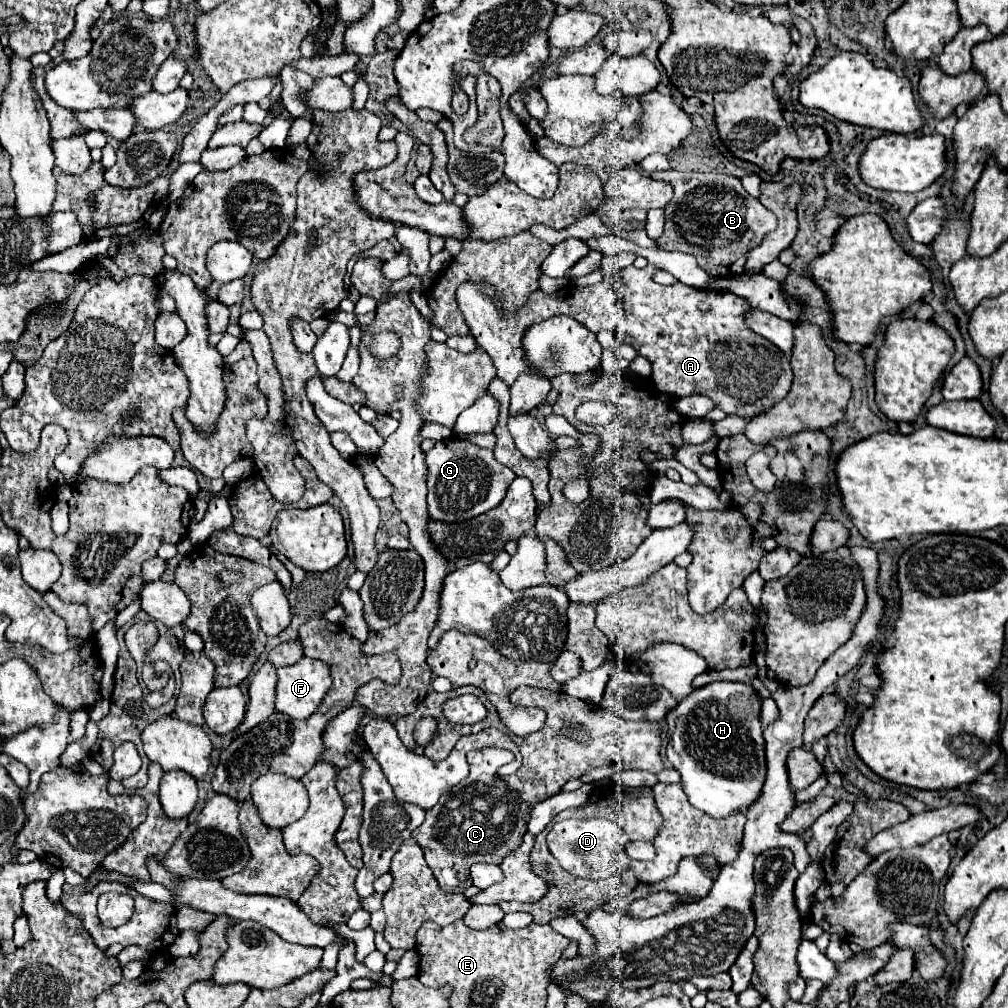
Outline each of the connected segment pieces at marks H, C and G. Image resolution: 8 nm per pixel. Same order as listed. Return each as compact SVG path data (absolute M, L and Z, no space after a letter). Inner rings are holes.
M711 682L693 690L667 714L667 722L675 722L669 746L677 752L677 756L667 758L681 774L681 786L689 802L711 818L727 818L749 810L763 790L767 762L761 702L763 698L751 684Z
M463 686L459 690L439 694L431 692L419 708L407 716L403 716L395 722L395 728L402 742L411 750L414 737L415 726L423 718L435 718L437 720L437 732L435 738L427 744L427 756L431 760L439 762L449 755L454 748L460 732L476 734L489 727L499 728L499 730L509 734L511 739L519 746L520 753L523 754L523 764L521 768L511 774L511 776L479 776L479 778L467 778L461 784L457 784L447 796L441 796L437 806L427 810L425 822L411 834L415 842L423 848L425 860L429 868L433 870L439 888L443 892L465 892L471 886L471 874L469 868L471 864L477 862L487 862L487 864L499 864L511 850L519 848L519 842L523 840L523 834L527 832L527 822L533 806L547 798L547 794L555 794L563 788L563 784L569 778L579 778L587 772L591 772L597 766L611 766L611 764L621 764L623 770L629 768L639 768L647 770L653 774L659 774L665 770L663 760L659 756L661 750L661 724L653 722L625 722L617 714L603 710L595 704L583 702L579 698L567 696L565 692L553 692L553 690L543 690L543 688L531 688L531 686L519 686L513 694L509 696L510 702L517 706L535 706L547 712L547 722L545 728L539 730L539 734L520 737L513 734L499 720L497 708L487 700L483 690L475 686ZM459 694L475 694L488 710L486 718L475 725L451 726L443 715L443 702L449 698L455 698ZM567 722L577 722L585 724L591 732L591 744L581 746L577 742L571 742L567 738L559 738L557 732L563 724Z
M441 440L433 450L425 454L425 462L429 468L427 504L431 518L439 522L465 522L479 514L485 514L505 498L507 486L515 478L507 466L495 460L493 450L479 448L469 440Z

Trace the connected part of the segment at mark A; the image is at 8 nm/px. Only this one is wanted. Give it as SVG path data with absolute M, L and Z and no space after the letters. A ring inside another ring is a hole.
M635 266L619 272L615 290L621 296L629 336L637 338L633 346L651 360L651 378L657 390L671 396L705 394L725 414L753 418L777 404L791 388L793 372L787 356L755 334L747 324L751 304L721 290L695 290L675 284L663 286L653 280L655 266L637 270ZM751 340L759 340L753 344Z

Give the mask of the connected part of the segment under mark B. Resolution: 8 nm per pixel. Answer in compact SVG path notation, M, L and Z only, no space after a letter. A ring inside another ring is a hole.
M665 170L665 172L653 172L651 174L657 180L669 182L673 186L673 198L665 206L665 232L657 240L663 250L679 250L685 254L691 254L697 258L697 264L713 274L713 276L735 276L743 272L743 266L747 262L747 250L753 250L759 246L765 234L775 230L777 224L761 224L761 204L757 198L751 198L739 180L729 178L725 174L701 174L701 172L677 172L677 170Z

